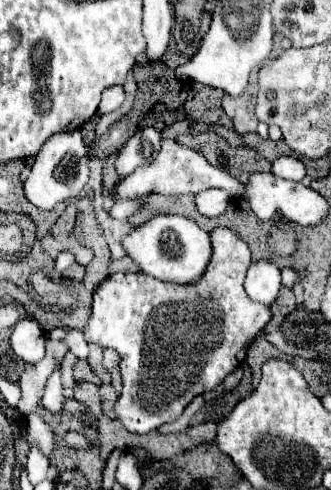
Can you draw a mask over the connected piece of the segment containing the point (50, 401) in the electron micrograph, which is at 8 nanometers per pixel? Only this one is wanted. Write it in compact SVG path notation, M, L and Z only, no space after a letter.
M55 370L45 386L45 394L43 394L43 408L49 410L51 414L61 414L63 412L63 404L65 404L65 396L63 396L63 386L61 386L61 376L59 370Z

